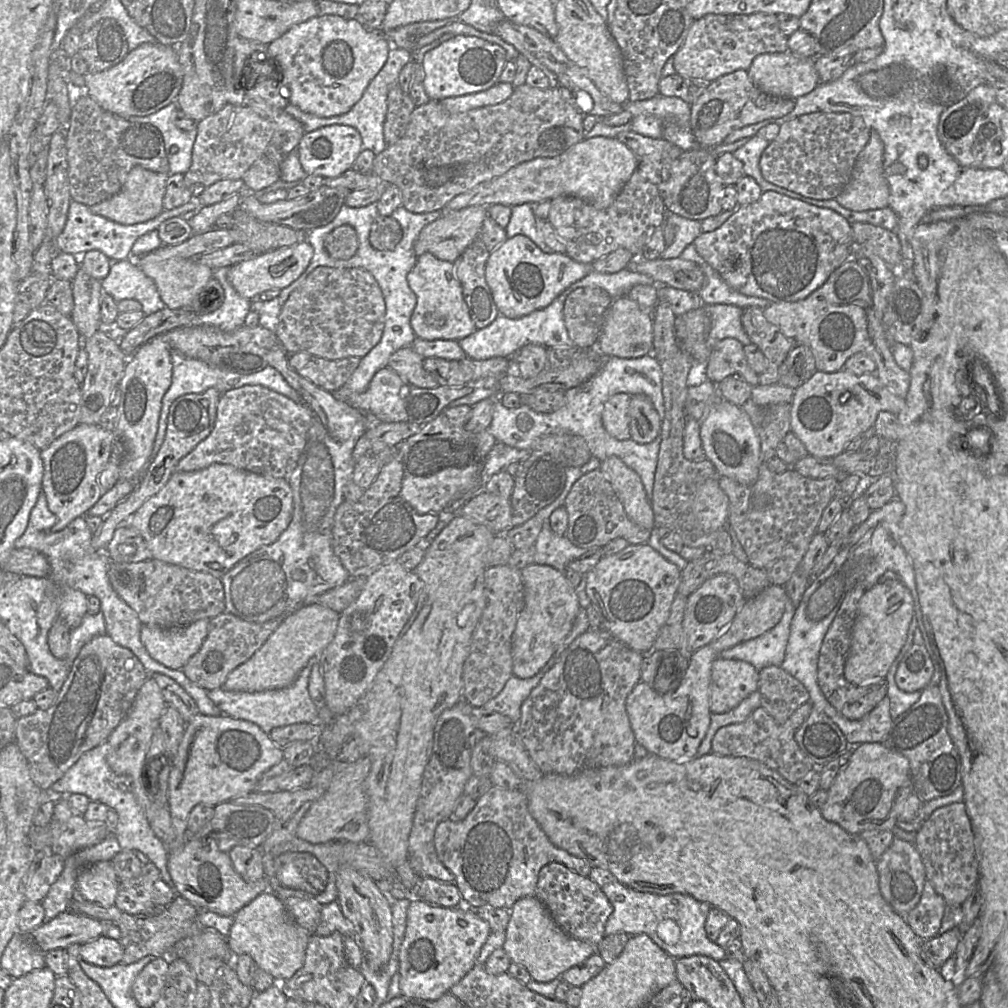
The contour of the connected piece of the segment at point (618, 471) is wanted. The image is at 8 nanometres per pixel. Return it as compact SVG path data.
M616 456L601 461L599 469L611 483L627 516L638 526L653 530L654 512L640 476Z

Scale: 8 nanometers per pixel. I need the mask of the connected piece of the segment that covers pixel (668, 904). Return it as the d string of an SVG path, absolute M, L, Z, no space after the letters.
M617 880L601 887L613 906L605 924L605 935L626 933L630 936L646 934L674 959L704 955L721 961L725 949L711 941L705 931L705 921L712 906L689 895L673 893L658 895L629 888Z

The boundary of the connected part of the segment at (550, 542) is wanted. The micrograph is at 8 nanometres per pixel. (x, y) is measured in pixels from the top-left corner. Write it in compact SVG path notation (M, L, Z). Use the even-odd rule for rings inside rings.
M566 467L565 485L559 496L549 505L540 509L535 516L542 521L541 531L535 541L534 563L548 565L559 571L565 571L567 565L572 560L584 555L588 549L574 545L566 535L559 536L550 525L551 513L560 506L564 506L564 501L573 484L583 475L580 467Z

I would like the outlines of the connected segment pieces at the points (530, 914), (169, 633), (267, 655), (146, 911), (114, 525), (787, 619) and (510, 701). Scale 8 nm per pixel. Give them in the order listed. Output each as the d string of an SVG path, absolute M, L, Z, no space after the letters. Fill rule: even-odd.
M535 895L518 900L510 910L503 949L513 963L525 967L533 980L542 983L560 978L564 972L597 952L595 945L568 935Z
M200 619L187 626L163 629L143 625L141 642L150 656L173 670L182 670L196 654L208 634L210 619Z
M320 604L304 605L287 615L278 628L246 662L228 675L221 687L234 692L262 692L291 685L313 657L333 640L340 614Z
M149 861L142 866L139 876L129 880L121 880L115 905L120 911L132 916L148 916L161 912L166 907L158 907L153 901L154 884L159 879L161 879L159 869Z
M209 388L203 393L185 394L174 400L168 414L165 439L157 456L137 482L133 491L104 517L102 525L92 536L91 545L94 549L106 552L106 547L112 540L116 529L127 524L138 509L166 485L171 475L176 471L179 461L211 434L215 426L221 395L217 389Z
M788 599L780 621L766 633L741 642L720 653L724 659L743 660L752 664L758 671L767 666L781 666L790 636L790 626L795 607Z
M556 651L534 676L530 678L519 678L512 675L507 680L501 692L486 702L482 707L508 717L512 723L517 725L521 715L522 703L529 696L531 690L538 685L544 674L552 667L547 664L555 653Z

